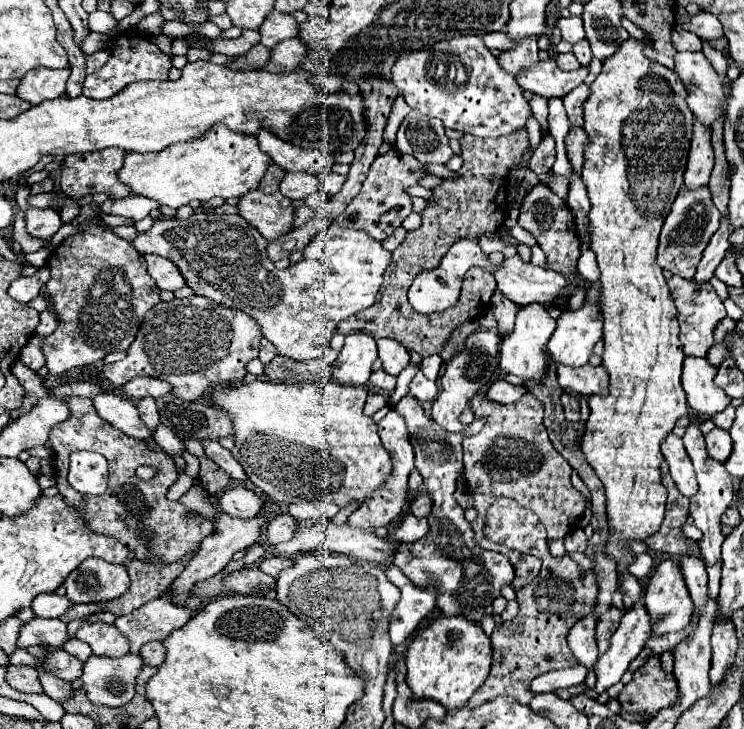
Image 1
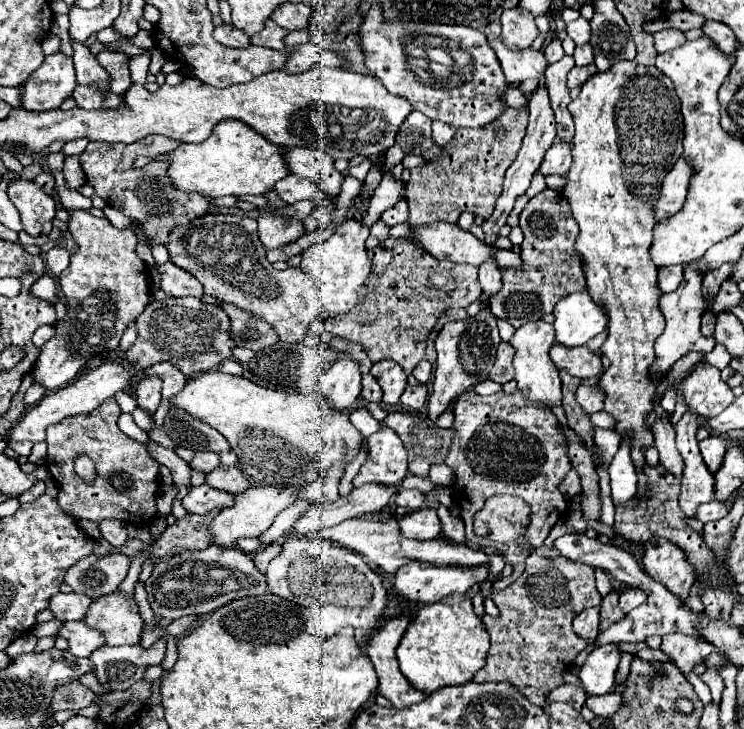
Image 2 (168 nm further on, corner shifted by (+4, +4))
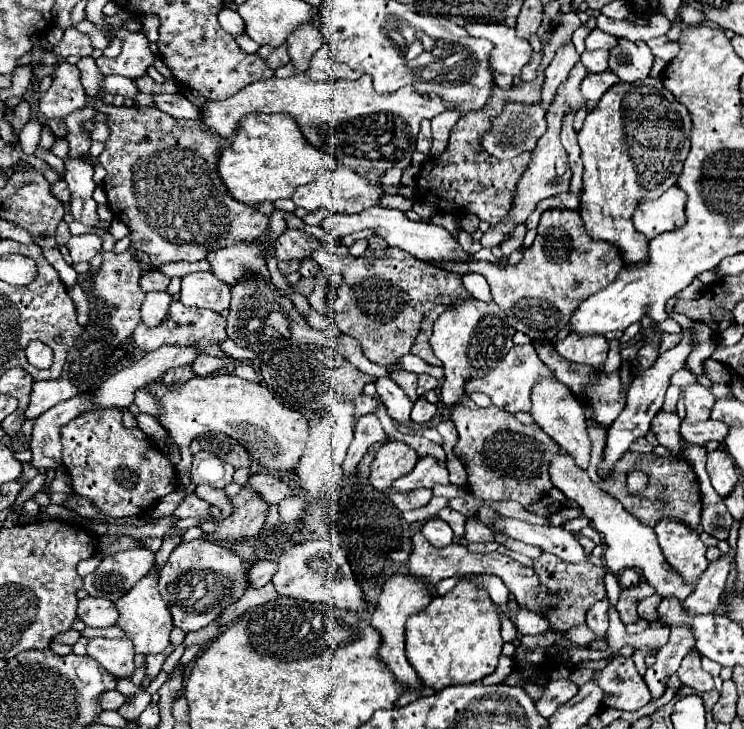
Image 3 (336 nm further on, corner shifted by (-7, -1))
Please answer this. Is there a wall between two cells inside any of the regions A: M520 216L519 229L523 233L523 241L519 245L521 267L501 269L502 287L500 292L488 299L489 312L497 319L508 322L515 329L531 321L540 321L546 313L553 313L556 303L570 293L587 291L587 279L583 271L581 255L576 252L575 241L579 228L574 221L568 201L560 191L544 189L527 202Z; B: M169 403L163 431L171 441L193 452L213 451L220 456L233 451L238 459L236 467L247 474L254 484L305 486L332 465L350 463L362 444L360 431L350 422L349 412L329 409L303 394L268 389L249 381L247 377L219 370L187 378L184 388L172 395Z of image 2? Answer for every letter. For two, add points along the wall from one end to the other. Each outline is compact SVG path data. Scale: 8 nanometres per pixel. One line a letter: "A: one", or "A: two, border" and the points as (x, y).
A: one
B: two, border (169, 408), (180, 408), (197, 420), (215, 428), (227, 441), (231, 450)

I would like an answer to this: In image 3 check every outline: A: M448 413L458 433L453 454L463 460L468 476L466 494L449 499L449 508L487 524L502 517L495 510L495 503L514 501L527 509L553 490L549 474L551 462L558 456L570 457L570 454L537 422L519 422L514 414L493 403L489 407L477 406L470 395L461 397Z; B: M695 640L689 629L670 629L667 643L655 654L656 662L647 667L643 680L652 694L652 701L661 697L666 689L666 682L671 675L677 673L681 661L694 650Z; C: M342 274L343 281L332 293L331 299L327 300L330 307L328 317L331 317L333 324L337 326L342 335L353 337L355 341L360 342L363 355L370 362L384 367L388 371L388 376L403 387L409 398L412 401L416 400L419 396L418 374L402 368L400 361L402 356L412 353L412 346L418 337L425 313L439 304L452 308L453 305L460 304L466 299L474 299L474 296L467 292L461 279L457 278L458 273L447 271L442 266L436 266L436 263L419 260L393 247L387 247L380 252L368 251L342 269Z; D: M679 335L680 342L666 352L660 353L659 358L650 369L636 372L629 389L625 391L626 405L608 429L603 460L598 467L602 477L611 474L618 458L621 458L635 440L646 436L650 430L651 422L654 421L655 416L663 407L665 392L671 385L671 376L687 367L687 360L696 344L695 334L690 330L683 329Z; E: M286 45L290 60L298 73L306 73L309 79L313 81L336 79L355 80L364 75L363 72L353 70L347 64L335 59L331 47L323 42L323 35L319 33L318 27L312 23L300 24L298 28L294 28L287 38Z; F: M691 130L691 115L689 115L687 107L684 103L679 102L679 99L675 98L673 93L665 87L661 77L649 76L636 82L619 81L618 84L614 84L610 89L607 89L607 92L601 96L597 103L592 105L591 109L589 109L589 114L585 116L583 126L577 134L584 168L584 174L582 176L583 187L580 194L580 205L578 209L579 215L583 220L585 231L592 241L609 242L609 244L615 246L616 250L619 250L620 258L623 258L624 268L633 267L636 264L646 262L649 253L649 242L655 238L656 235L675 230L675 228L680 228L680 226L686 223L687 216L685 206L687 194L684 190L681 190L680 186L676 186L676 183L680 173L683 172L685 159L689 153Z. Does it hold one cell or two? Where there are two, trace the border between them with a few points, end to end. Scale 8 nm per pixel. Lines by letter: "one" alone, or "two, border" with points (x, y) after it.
A: two, border (467, 492), (470, 492), (482, 501), (476, 510), (475, 517)
B: one
C: one
D: one
E: two, border (323, 42), (312, 54), (306, 72)
F: two, border (675, 185), (671, 185), (655, 198), (643, 200), (634, 209), (633, 225), (649, 241)

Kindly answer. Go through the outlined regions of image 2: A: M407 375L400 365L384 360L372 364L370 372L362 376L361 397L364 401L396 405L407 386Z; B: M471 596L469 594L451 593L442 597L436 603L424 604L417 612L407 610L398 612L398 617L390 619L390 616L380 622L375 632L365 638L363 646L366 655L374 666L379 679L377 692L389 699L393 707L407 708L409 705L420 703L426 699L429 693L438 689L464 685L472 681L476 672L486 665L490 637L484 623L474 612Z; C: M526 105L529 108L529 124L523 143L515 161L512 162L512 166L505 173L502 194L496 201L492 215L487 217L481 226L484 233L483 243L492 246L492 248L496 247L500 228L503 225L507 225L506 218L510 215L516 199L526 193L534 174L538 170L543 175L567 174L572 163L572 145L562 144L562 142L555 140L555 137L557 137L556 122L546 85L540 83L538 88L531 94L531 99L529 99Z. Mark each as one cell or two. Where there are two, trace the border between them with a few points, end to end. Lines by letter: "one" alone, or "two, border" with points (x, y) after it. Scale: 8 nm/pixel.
A: two, border (370, 372), (379, 385), (382, 401)
B: two, border (414, 613), (397, 644), (395, 657), (399, 670), (407, 680), (426, 695)
C: two, border (555, 140), (544, 154), (539, 166), (540, 169)

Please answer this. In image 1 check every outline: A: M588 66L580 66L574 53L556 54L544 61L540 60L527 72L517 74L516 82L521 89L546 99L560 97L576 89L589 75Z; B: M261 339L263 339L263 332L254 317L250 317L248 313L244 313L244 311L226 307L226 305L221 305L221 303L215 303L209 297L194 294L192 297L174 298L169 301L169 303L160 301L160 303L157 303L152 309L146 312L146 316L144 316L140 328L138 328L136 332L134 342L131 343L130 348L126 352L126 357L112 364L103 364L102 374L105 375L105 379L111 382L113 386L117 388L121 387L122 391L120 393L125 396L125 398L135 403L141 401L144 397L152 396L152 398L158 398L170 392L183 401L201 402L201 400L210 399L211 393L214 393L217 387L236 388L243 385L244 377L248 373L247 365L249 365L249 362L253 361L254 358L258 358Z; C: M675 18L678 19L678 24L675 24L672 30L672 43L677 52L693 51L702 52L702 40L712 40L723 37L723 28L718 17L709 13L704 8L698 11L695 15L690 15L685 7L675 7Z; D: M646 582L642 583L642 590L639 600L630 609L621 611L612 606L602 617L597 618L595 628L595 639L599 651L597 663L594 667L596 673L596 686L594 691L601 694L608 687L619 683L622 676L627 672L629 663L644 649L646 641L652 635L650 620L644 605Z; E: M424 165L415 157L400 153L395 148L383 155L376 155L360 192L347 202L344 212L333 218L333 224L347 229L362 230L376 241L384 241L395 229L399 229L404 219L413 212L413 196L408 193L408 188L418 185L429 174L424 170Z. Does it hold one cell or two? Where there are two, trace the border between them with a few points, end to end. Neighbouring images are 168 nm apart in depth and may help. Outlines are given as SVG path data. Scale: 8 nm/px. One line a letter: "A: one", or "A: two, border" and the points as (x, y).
A: two, border (554, 56), (555, 62), (563, 70), (572, 70), (581, 66)
B: two, border (120, 386), (135, 376), (142, 375), (165, 380), (170, 385), (171, 391)
C: two, border (678, 26), (690, 30), (703, 39)
D: two, border (624, 611), (619, 624), (609, 639), (608, 648), (599, 654)
E: one

